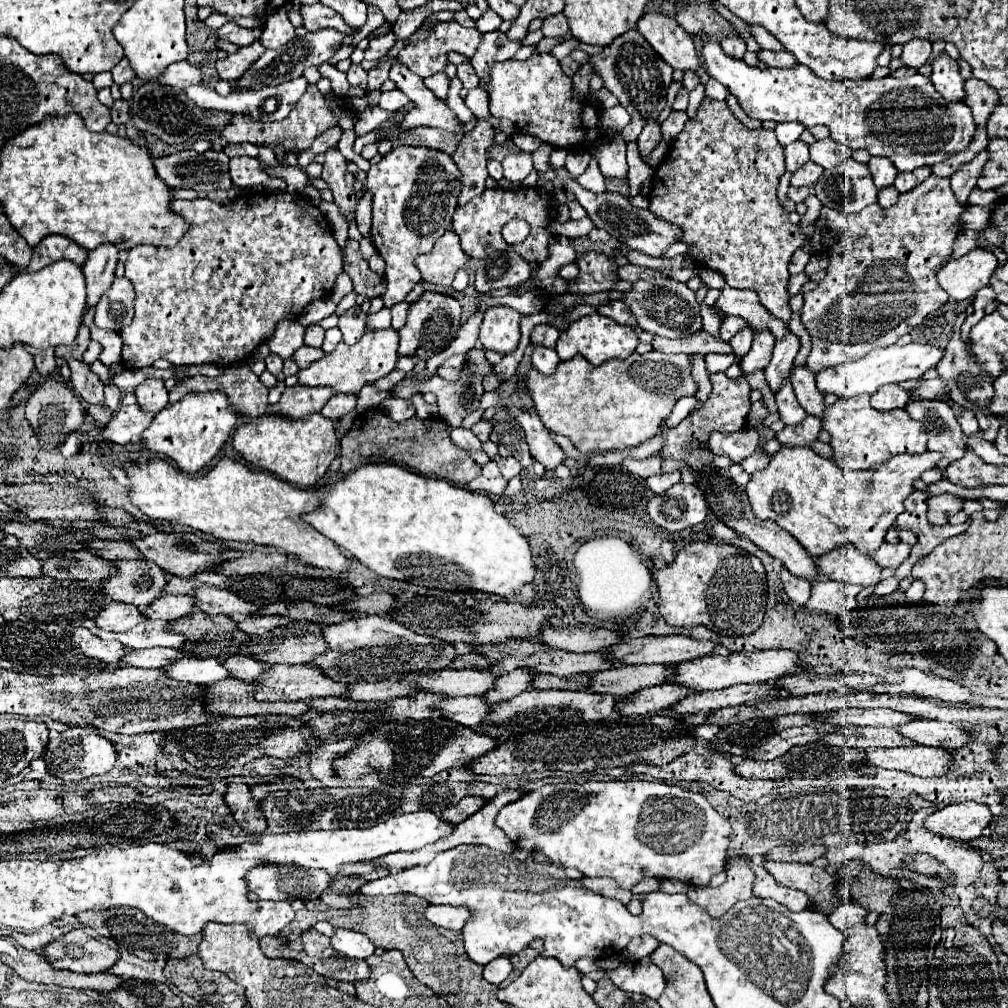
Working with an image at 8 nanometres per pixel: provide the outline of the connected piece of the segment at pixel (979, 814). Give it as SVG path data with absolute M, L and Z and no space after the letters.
M956 803L948 805L926 817L924 829L940 837L952 837L956 841L970 841L982 835L984 827L992 821L992 813L986 805Z

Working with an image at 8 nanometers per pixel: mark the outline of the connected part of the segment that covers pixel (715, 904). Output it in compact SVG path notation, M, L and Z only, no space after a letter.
M730 859L726 863L726 881L720 887L690 887L688 897L692 903L700 905L708 915L720 917L734 903L752 897L754 871L744 859Z

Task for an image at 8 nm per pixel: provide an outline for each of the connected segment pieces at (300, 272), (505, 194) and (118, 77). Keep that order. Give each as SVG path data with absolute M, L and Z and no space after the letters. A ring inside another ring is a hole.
M248 193L248 195L240 195L234 201L228 201L224 205L210 201L210 199L194 199L194 201L174 201L172 209L184 217L190 223L190 231L186 231L186 235L182 237L182 241L174 247L156 247L156 245L136 245L134 249L128 251L128 259L126 259L126 273L124 277L134 285L134 319L130 325L122 327L118 331L120 339L122 339L122 365L126 369L138 369L138 367L148 367L152 365L156 359L168 359L172 365L204 365L204 363L214 363L218 367L226 367L232 363L244 363L246 359L252 357L254 349L262 343L268 341L268 337L274 333L276 325L282 319L298 319L300 313L304 311L304 307L316 299L328 297L332 291L332 285L336 281L336 277L342 273L342 255L340 249L332 237L332 231L326 223L326 219L322 217L320 209L314 207L304 195L300 193Z
M496 187L496 189L486 189L482 195L470 199L470 203L466 203L466 207L458 207L458 211L454 213L454 219L452 219L452 229L454 229L454 233L458 233L462 251L468 257L486 259L486 255L490 255L492 251L510 249L510 251L522 255L522 259L526 259L528 263L542 263L548 257L548 241L552 237L552 233L546 229L546 223L552 219L552 209L554 209L552 199L544 199L540 195L538 187L530 187L530 189L522 187L516 191L504 191L504 189ZM510 219L524 219L526 223L530 223L530 227L532 227L530 237L526 237L522 243L508 245L502 239L502 227Z
M122 59L114 69L112 69L112 75L114 75L114 81L118 83L118 85L122 85L122 83L128 83L128 81L132 81L136 75L134 75L134 71L130 69L130 63L126 61L126 59Z

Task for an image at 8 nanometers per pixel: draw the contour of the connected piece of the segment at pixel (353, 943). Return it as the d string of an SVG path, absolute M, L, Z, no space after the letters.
M336 929L336 935L332 937L330 943L334 945L334 949L338 949L342 955L348 955L348 957L366 959L366 957L374 955L374 951L376 951L376 947L370 943L370 939L356 931Z

